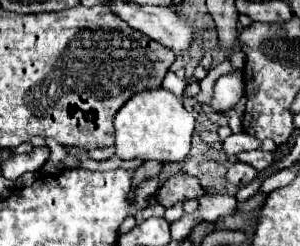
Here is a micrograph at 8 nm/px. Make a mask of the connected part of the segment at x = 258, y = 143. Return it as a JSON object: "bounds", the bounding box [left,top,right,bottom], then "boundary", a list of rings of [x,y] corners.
{"bounds":[223,132,277,156],"boundary":[[[239,132],[239,134],[231,134],[229,138],[223,140],[223,152],[227,152],[229,156],[237,156],[241,152],[249,152],[249,150],[277,150],[277,144],[273,140],[257,140],[253,136],[249,136],[247,132]]]}

